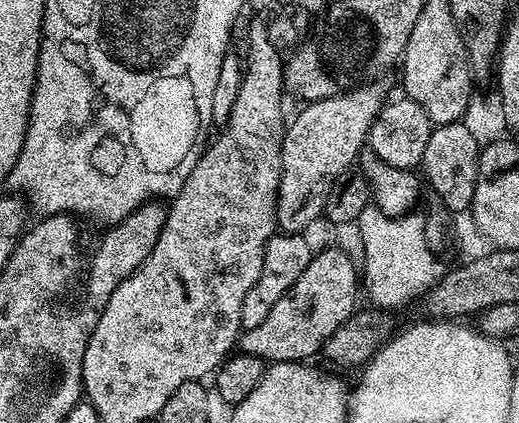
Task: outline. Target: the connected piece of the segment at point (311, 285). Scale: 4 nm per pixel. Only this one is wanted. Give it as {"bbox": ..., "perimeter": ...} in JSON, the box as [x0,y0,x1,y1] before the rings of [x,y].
{"bbox":[237,246,361,364],"perimeter":[[[332,246],[322,251],[316,251],[312,255],[309,266],[305,266],[305,274],[293,282],[291,289],[285,294],[281,294],[281,299],[273,305],[273,310],[269,310],[269,315],[261,326],[253,326],[246,329],[240,335],[237,344],[244,353],[259,356],[264,362],[274,362],[277,364],[290,364],[292,362],[307,362],[311,355],[322,353],[323,344],[331,334],[346,319],[350,318],[357,311],[355,304],[355,283],[358,285],[361,280],[357,271],[357,264],[351,261],[351,256],[347,252],[342,252],[342,247]]]}

